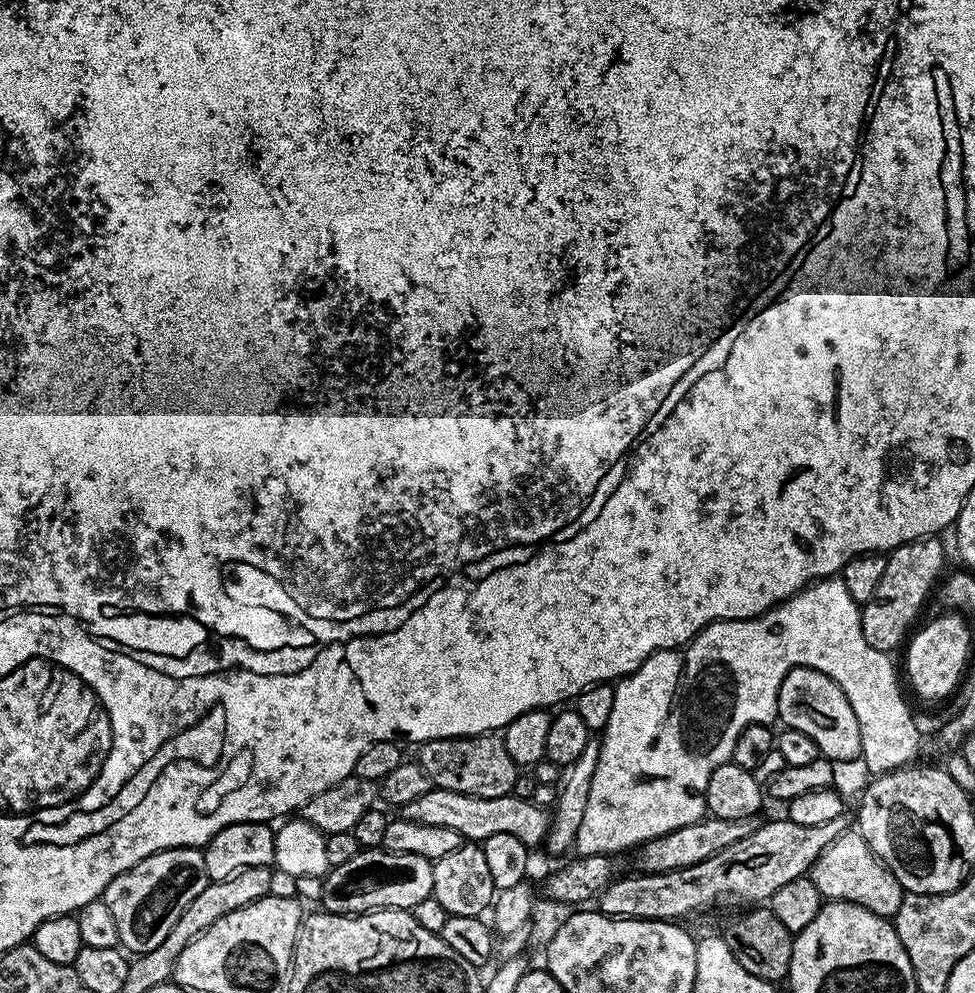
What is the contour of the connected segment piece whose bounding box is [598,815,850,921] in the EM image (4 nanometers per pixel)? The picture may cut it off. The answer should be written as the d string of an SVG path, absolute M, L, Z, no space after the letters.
M847 815L822 822L822 826L798 826L794 821L781 818L769 824L753 827L746 838L726 846L709 860L698 862L694 866L677 868L674 872L657 872L655 874L635 874L613 879L603 888L598 897L599 911L606 916L631 920L675 921L676 916L688 916L699 908L708 908L715 900L723 896L733 896L736 900L756 900L752 902L771 901L778 886L786 882L801 879L816 863L822 852L834 841L849 831Z

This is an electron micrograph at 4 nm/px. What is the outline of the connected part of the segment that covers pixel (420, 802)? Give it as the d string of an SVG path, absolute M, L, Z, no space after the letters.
M435 786L422 794L422 798L399 805L398 812L403 819L418 822L422 826L446 826L468 842L483 842L490 838L490 834L514 834L514 838L518 838L530 850L535 849L535 844L540 846L545 843L550 821L549 813L531 800L511 794L502 798L478 798Z

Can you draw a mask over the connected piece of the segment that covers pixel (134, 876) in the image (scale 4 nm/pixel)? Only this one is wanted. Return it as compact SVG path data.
M167 848L142 858L142 862L118 874L110 886L106 886L102 899L110 906L110 914L118 925L119 947L139 954L162 946L174 922L182 918L182 910L186 910L209 883L200 848Z

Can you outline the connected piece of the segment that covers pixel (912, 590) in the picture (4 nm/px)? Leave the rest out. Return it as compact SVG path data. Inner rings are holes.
M940 538L911 540L908 544L893 548L891 552L887 553L887 557L886 574L882 574L882 578L878 582L878 590L874 590L870 602L863 605L860 621L866 642L870 642L870 646L874 646L874 650L892 654L895 653L894 650L900 643L900 647L905 643L910 629L917 623L917 621L915 622L916 615L919 614L924 599L931 592L933 595L934 589L945 571L944 544Z

